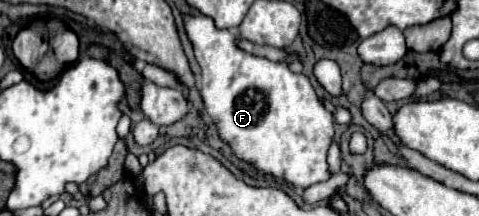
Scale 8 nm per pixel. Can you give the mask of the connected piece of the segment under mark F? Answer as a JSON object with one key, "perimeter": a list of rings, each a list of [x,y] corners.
{"perimeter":[[[184,16],[188,38],[194,46],[196,60],[202,68],[200,94],[204,100],[206,118],[218,128],[218,136],[228,144],[234,156],[264,176],[274,176],[296,190],[306,190],[316,182],[330,178],[326,154],[334,136],[334,118],[320,104],[310,80],[304,74],[294,74],[288,64],[272,62],[262,56],[254,56],[238,46],[238,38],[230,30],[218,30],[208,16]]]}

